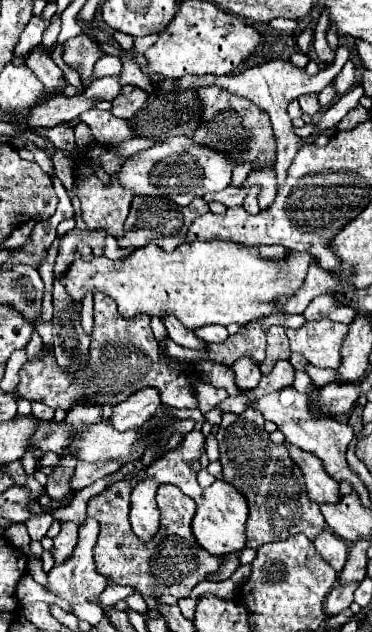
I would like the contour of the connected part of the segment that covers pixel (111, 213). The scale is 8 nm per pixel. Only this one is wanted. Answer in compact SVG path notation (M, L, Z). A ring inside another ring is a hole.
M92 171L92 175L86 181L82 181L80 189L78 189L78 199L82 203L82 219L84 219L86 227L88 229L104 229L112 237L120 237L122 235L122 225L124 225L124 221L128 217L132 197L134 195L130 191L124 191L114 179L112 179L110 187L104 187L104 183Z

